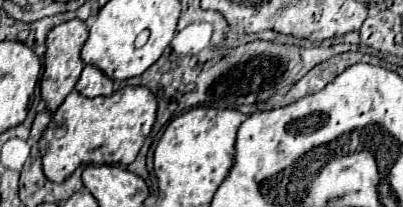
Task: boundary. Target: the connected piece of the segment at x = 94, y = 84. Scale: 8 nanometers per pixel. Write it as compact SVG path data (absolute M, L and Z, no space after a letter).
M85 65L75 89L85 97L109 97L113 93L113 81L97 67Z

